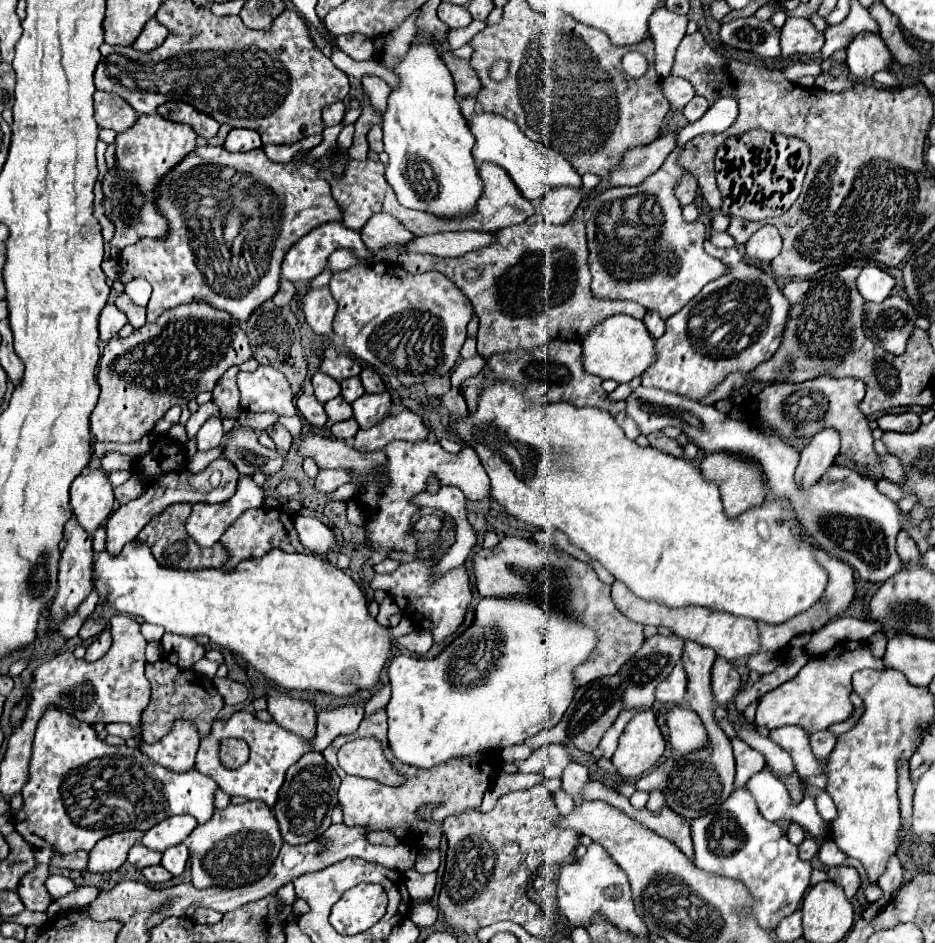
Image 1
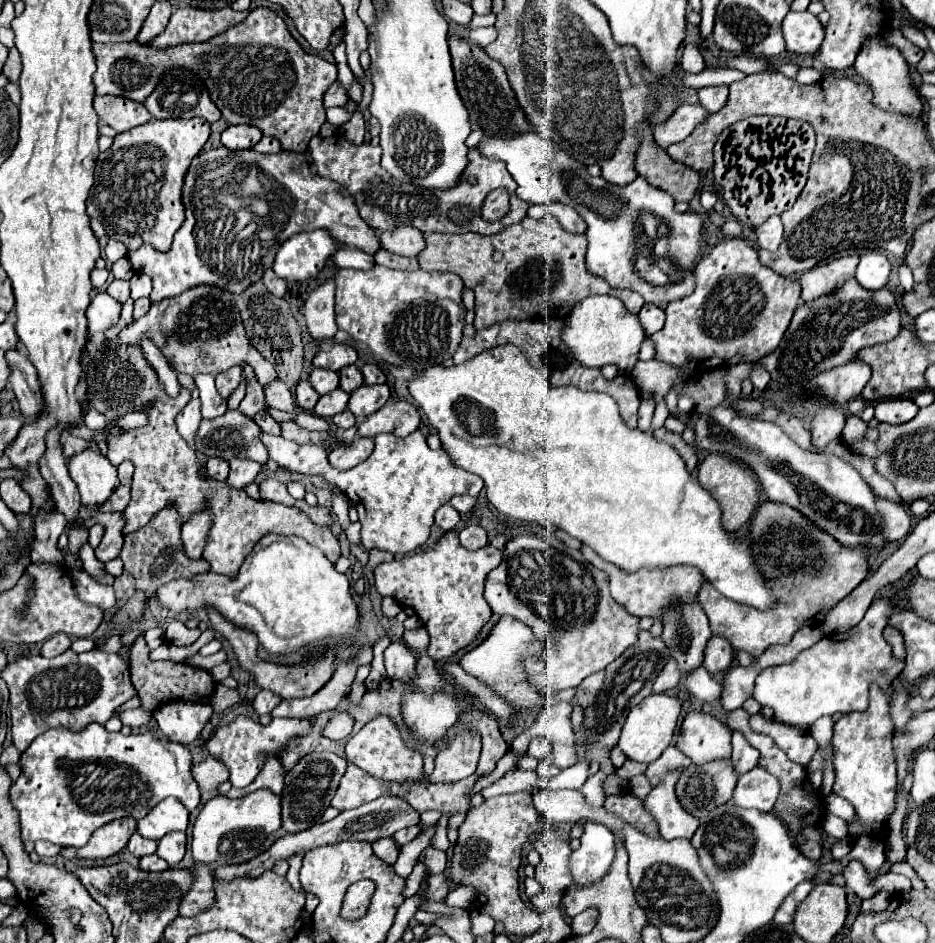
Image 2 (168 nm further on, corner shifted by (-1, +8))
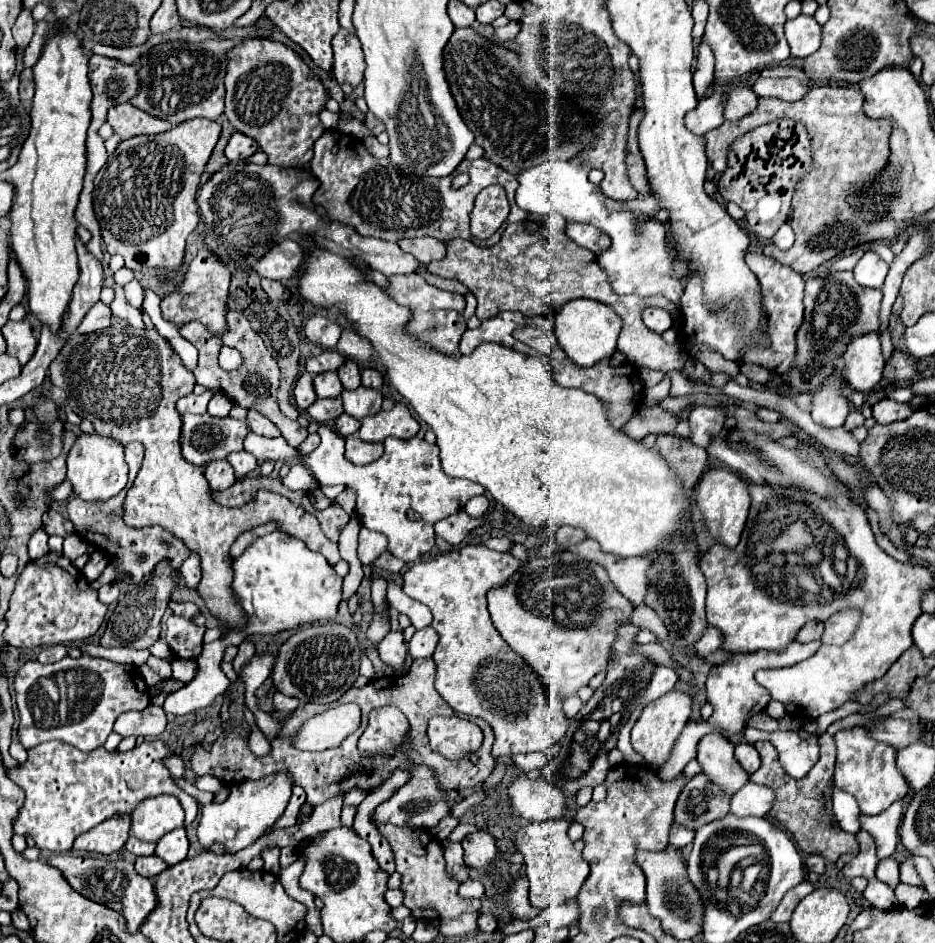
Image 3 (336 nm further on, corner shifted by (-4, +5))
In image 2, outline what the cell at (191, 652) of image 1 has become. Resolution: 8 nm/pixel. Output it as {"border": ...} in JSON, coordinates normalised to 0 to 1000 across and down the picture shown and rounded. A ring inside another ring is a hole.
{"border":[[[185,657],[185,660],[179,664],[179,668],[176,668],[179,681],[183,681],[183,683],[187,683],[187,685],[202,685],[202,683],[206,683],[206,681],[213,677],[213,672],[215,672],[213,666],[204,668],[204,666],[200,666],[196,660],[191,660],[191,657]]]}

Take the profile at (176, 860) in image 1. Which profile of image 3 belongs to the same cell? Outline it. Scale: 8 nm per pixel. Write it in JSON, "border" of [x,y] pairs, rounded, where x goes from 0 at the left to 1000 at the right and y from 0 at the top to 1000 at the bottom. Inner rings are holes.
{"border":[[[186,879],[182,883],[178,883],[169,896],[167,896],[167,907],[178,915],[178,917],[186,917],[199,911],[201,907],[201,890],[199,890],[199,879]]]}

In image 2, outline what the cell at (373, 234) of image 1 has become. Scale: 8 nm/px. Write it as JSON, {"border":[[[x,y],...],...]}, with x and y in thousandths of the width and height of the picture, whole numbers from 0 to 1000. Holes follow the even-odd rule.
{"border":[[[425,240],[420,244],[412,244],[405,248],[405,259],[410,265],[429,269],[429,271],[446,271],[455,263],[455,252],[450,244],[440,240]]]}

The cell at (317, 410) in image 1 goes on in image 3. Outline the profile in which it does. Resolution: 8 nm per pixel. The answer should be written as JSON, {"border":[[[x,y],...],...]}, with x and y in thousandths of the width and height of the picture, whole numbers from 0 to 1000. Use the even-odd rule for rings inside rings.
{"border":[[[325,396],[321,398],[321,402],[317,404],[317,410],[314,410],[314,425],[317,425],[317,432],[319,436],[327,436],[338,423],[338,417],[336,417],[336,410],[334,410],[334,398]]]}

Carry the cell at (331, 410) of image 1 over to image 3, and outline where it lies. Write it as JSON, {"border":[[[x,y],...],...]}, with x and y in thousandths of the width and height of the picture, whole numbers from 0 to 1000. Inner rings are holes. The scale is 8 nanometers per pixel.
{"border":[[[359,421],[359,423],[338,423],[327,434],[327,438],[340,449],[351,449],[351,446],[361,444],[368,438],[368,434],[366,434],[366,427],[364,427],[364,421]]]}

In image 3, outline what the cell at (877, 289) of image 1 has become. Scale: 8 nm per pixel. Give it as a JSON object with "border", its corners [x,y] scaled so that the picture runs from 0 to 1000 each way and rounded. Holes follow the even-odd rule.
{"border":[[[926,266],[913,283],[913,294],[922,304],[943,304],[950,290],[950,279],[943,277],[937,268]]]}

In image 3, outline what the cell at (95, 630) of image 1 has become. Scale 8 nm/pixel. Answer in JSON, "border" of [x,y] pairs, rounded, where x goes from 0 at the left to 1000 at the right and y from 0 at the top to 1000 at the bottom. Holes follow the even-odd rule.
{"border":[[[49,586],[47,591],[32,595],[17,616],[17,625],[11,635],[9,665],[2,678],[13,686],[45,686],[62,682],[83,682],[105,669],[111,659],[113,642],[107,639],[105,627],[101,627],[90,614],[90,608],[77,599],[77,595],[62,586]]]}

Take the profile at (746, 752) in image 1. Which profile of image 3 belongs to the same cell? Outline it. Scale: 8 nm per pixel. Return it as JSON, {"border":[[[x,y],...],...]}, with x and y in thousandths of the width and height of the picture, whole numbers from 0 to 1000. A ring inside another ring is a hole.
{"border":[[[802,788],[787,790],[787,805],[800,820],[806,820],[813,813],[813,801],[806,794],[806,790],[802,790]]]}

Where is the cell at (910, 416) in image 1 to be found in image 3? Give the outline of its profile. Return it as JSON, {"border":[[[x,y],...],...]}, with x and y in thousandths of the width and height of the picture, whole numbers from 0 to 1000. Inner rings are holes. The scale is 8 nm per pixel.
{"border":[[[943,423],[943,425],[939,425],[939,427],[933,432],[933,438],[935,438],[937,449],[950,451],[950,449],[969,444],[969,442],[975,438],[975,434],[973,434],[969,427],[958,427],[958,425],[954,425],[954,423]]]}

